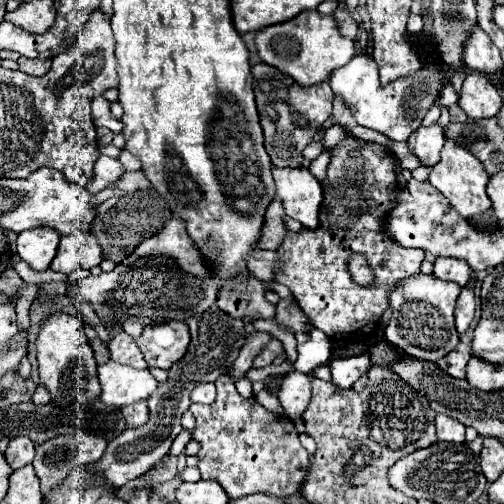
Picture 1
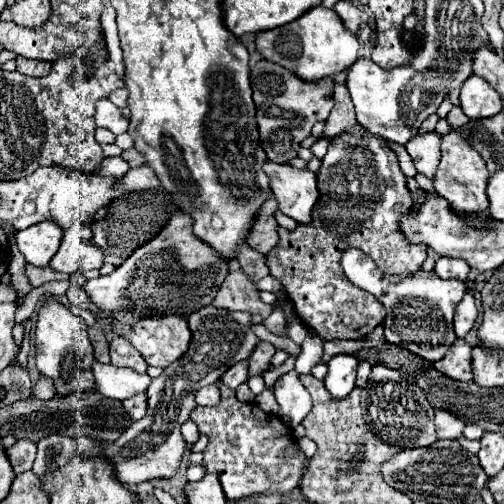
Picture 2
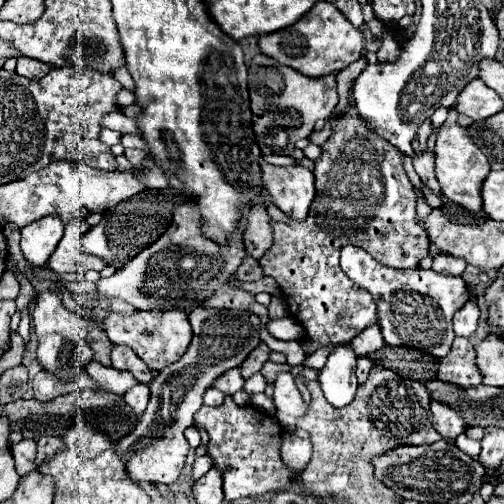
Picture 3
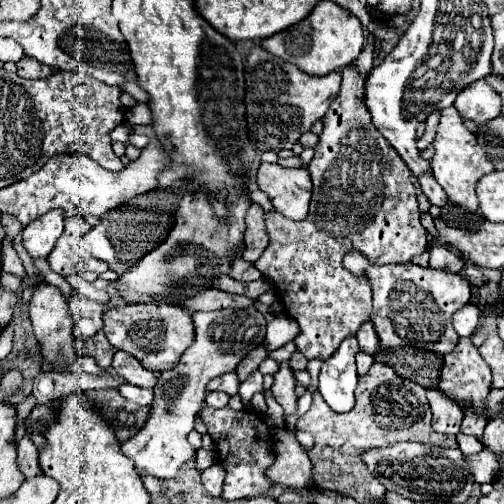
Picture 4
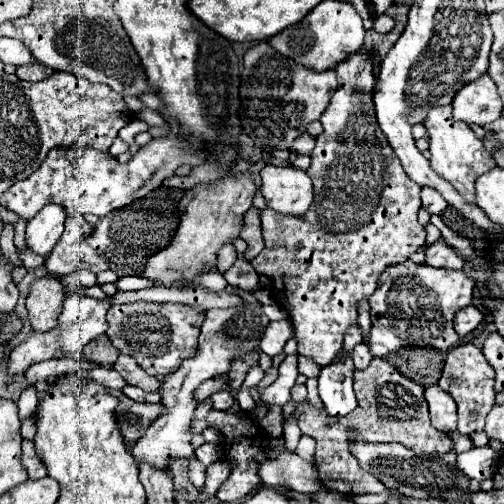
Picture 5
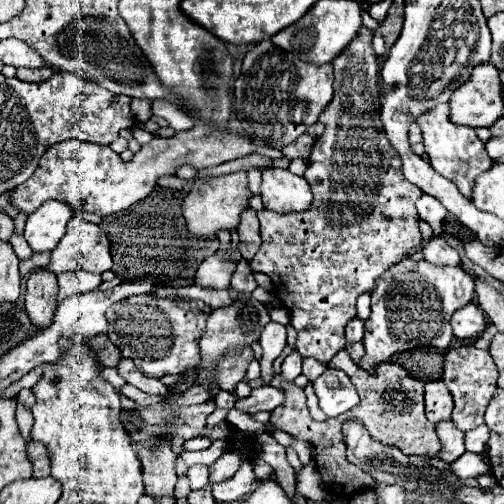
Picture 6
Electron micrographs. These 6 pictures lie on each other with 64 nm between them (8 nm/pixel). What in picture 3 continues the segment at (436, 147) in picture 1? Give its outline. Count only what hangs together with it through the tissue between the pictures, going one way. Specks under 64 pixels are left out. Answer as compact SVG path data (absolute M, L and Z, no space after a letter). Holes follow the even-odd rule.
M432 150L416 152L416 156L414 156L414 170L418 172L420 180L426 186L430 186L436 194L440 194L438 180L436 180L436 174L434 174L434 164L436 164L436 154Z

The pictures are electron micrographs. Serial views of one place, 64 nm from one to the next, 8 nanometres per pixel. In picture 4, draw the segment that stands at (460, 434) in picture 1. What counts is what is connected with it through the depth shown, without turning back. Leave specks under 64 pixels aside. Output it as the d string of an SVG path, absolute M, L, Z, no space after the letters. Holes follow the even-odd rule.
M436 388L428 390L428 402L430 402L432 414L434 414L432 416L432 428L440 434L456 436L460 432L460 422L464 418L460 406Z

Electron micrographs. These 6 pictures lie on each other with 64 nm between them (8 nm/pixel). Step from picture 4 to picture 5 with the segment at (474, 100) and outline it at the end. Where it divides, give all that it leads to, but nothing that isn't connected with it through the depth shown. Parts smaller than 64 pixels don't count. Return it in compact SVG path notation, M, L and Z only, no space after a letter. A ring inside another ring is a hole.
M484 74L480 80L466 84L454 96L452 108L456 120L462 120L466 124L486 126L500 118L502 100L496 92L496 84L492 84L492 78Z

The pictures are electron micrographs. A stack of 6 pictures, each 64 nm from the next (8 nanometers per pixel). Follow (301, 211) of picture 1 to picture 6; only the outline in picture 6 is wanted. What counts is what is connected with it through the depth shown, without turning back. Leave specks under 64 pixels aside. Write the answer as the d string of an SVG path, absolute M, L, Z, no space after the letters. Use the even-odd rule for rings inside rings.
M264 168L260 190L264 208L280 214L304 212L312 204L308 180L292 174L288 168Z

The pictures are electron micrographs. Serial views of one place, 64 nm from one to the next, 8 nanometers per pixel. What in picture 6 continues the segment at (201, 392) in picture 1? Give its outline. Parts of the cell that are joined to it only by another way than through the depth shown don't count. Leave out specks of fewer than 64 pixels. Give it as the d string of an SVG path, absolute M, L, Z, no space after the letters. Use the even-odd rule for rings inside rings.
M220 390L220 392L214 396L214 402L216 402L216 408L232 410L232 408L234 408L234 402L236 402L236 394L232 394L232 392L228 392L228 390Z

